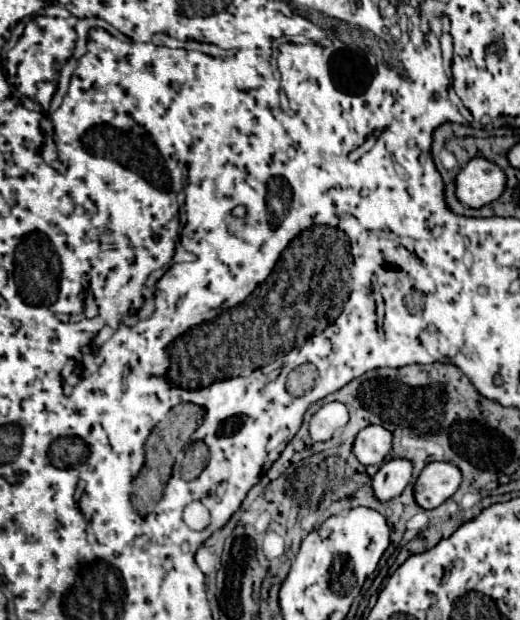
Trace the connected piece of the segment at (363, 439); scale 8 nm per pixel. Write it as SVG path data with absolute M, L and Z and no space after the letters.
M369 425L355 437L353 453L363 465L379 465L391 451L393 435L381 425Z

